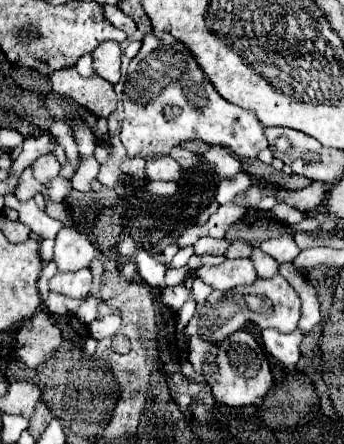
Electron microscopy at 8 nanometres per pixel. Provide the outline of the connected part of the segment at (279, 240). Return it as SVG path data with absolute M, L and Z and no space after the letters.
M282 233L274 239L268 239L260 245L260 249L268 255L272 255L278 263L286 263L286 261L294 261L296 255L300 253L298 245L294 243L294 237L288 233Z

